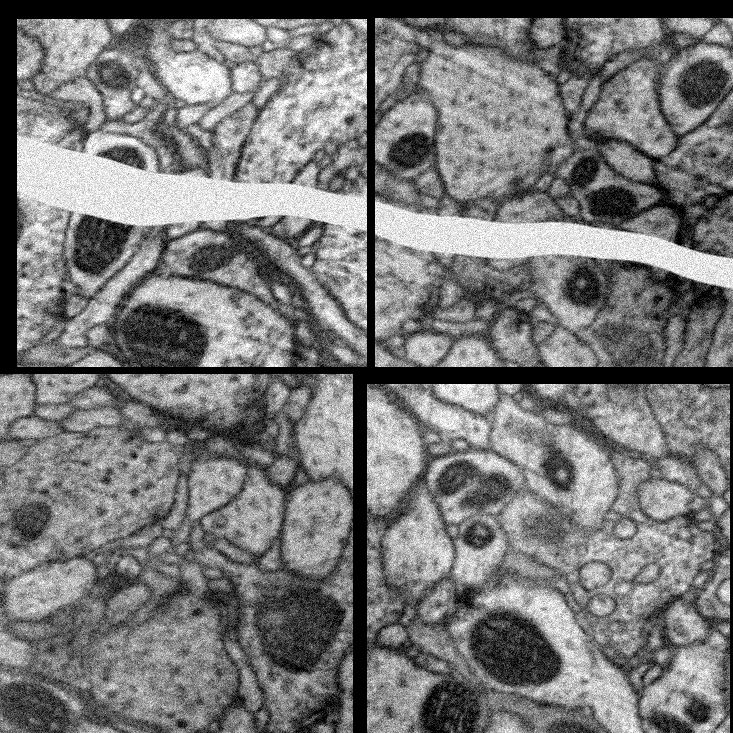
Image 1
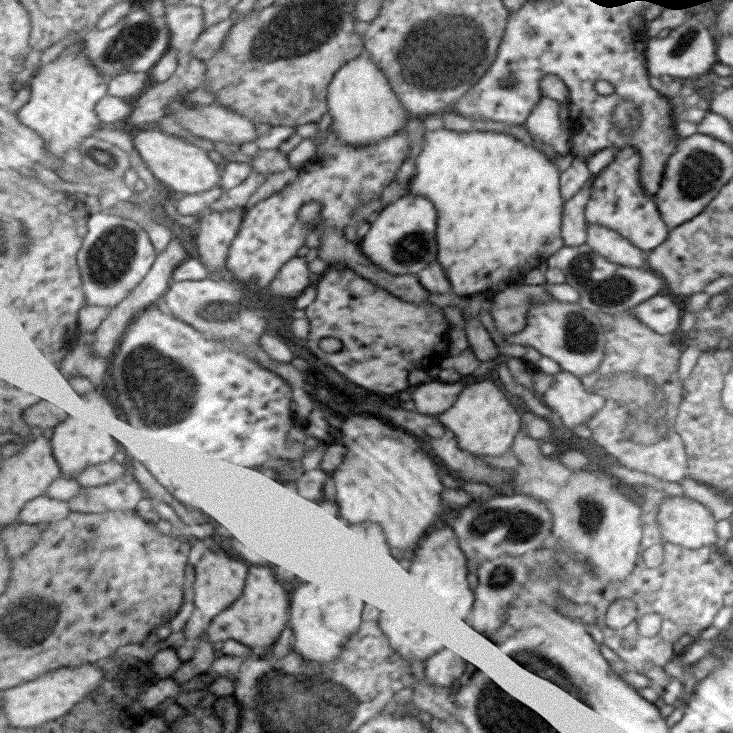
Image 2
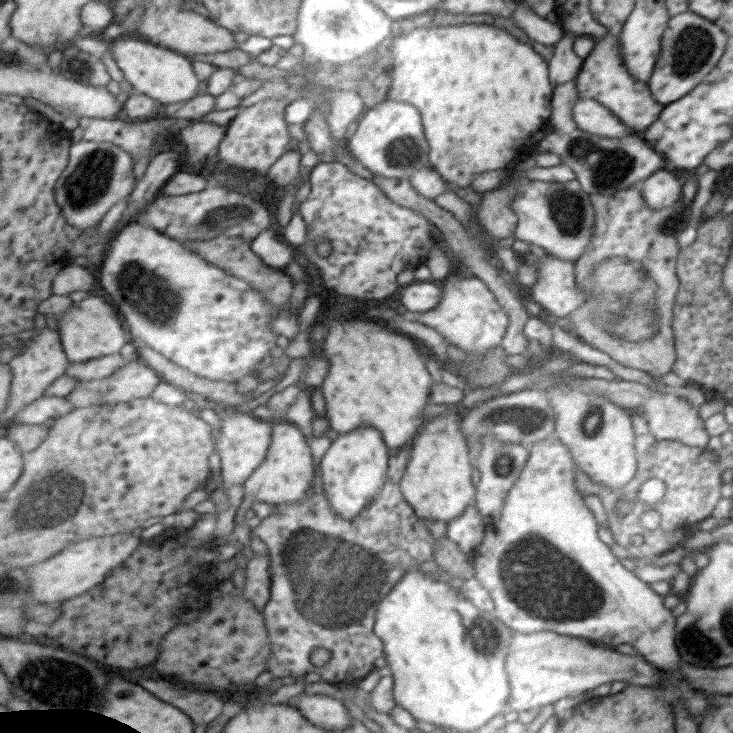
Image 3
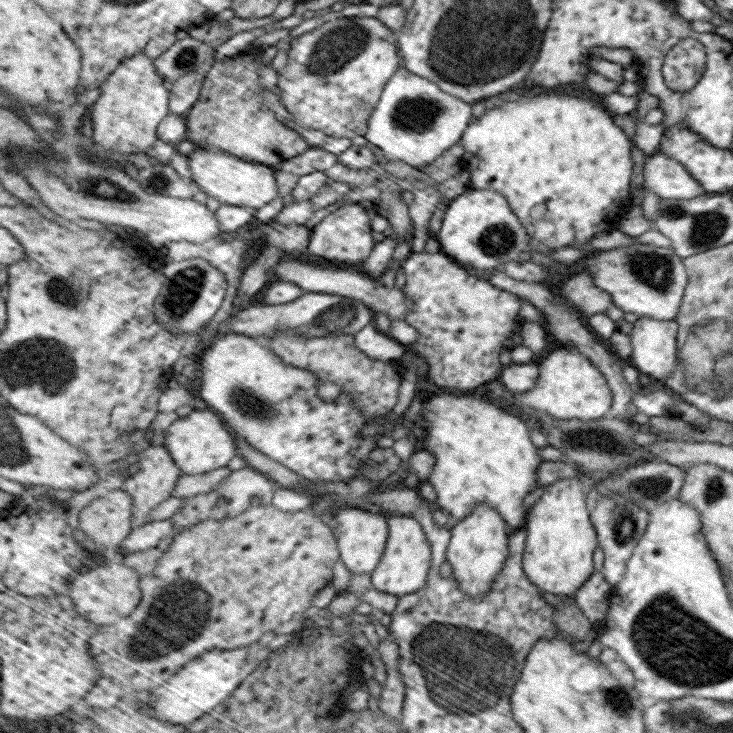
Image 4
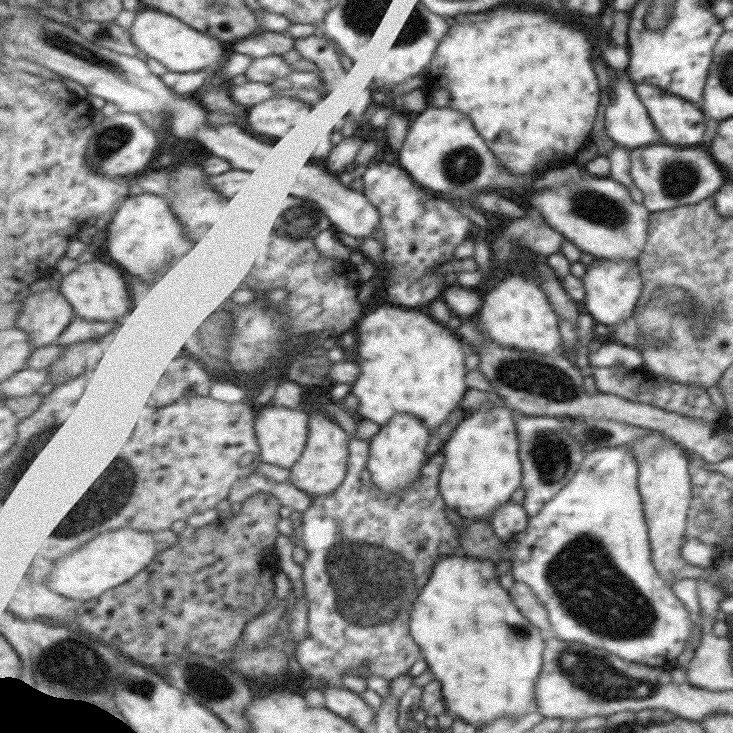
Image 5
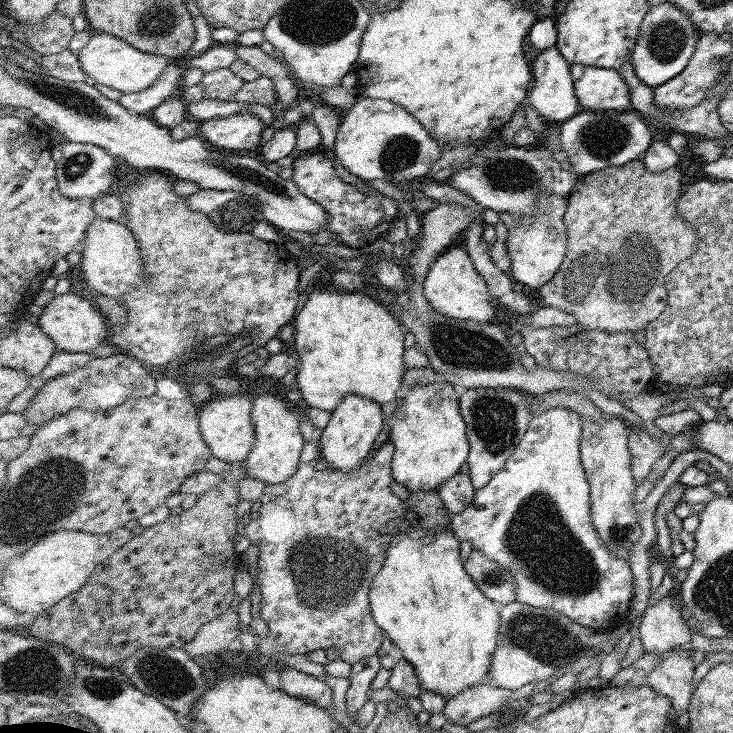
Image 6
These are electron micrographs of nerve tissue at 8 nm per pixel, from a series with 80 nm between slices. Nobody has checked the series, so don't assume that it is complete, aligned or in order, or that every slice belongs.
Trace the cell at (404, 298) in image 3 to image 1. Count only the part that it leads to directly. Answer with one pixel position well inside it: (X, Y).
(426, 349)

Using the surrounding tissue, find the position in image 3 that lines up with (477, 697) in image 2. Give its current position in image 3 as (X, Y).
(502, 567)

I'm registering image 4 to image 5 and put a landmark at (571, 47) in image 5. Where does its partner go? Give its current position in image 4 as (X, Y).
(597, 114)

